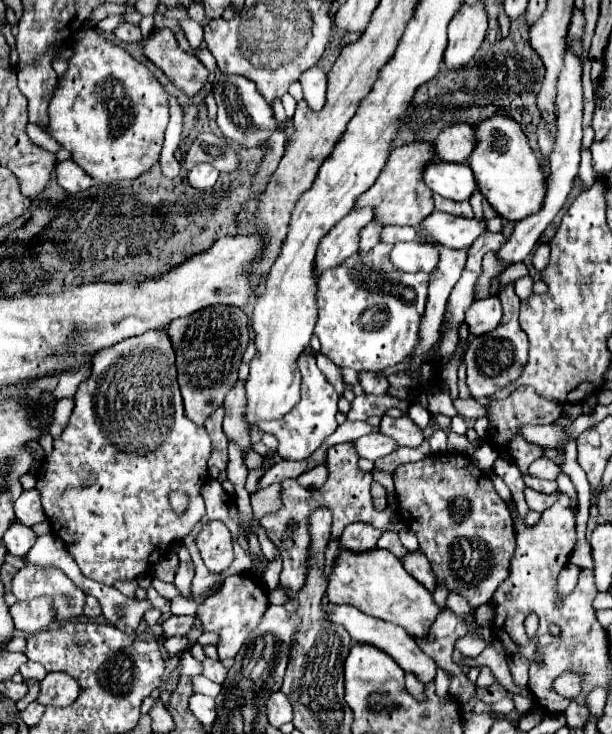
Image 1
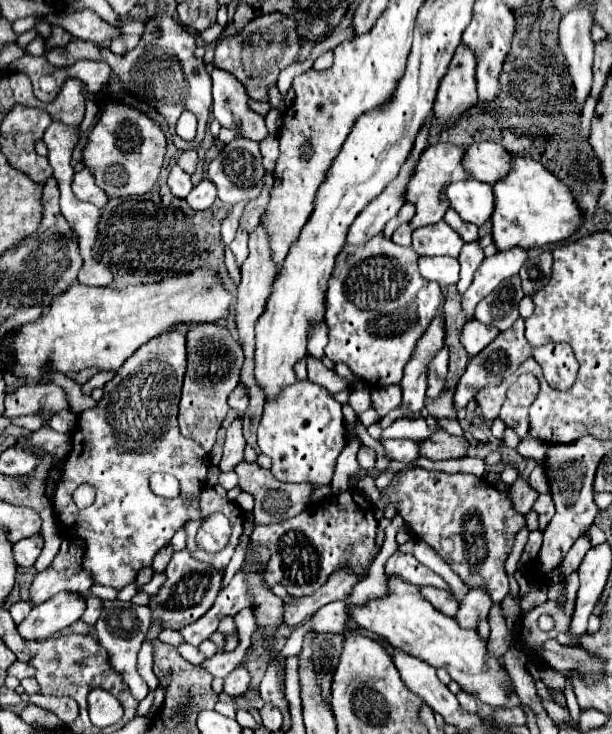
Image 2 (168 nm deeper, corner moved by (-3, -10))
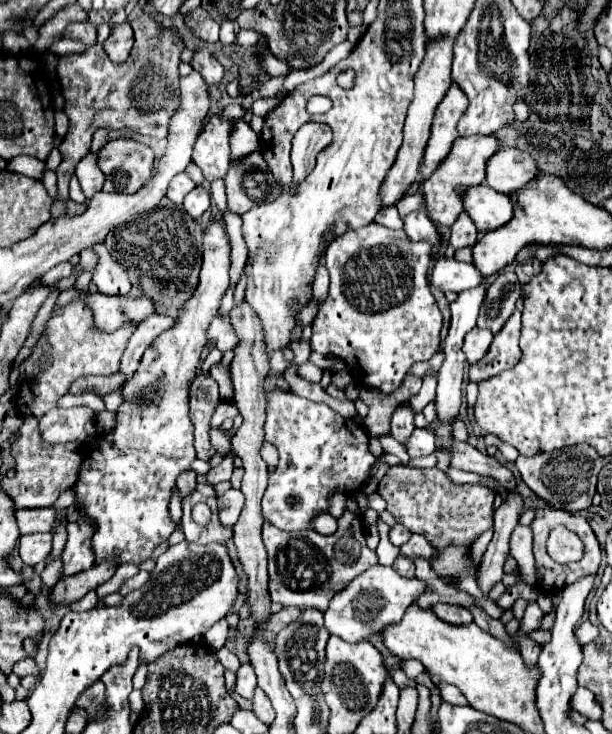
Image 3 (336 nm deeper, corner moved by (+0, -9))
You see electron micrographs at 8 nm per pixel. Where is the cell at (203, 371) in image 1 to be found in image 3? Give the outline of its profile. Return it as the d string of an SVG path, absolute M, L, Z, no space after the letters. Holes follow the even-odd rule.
M198 373L190 387L190 419L194 423L196 457L202 461L210 461L216 453L208 439L210 419L216 401L218 401L218 383L212 377L204 377L202 373Z

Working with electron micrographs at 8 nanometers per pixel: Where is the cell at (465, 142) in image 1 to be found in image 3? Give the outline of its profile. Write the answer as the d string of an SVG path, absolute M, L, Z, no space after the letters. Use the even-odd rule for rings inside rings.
M502 147L486 165L486 185L500 193L516 193L538 175L536 161L512 147Z

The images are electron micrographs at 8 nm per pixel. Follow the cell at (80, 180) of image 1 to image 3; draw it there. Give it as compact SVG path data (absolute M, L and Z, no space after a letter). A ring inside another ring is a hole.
M88 153L78 165L76 165L76 177L80 181L80 187L86 195L86 199L90 199L94 193L102 191L104 185L104 173L98 167L98 155Z

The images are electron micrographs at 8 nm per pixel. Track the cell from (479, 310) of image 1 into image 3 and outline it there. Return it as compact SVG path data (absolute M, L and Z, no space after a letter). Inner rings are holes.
M474 327L470 333L466 333L462 351L464 351L468 363L480 361L480 359L488 353L490 343L492 343L492 333L490 333L488 329L478 329L478 327Z

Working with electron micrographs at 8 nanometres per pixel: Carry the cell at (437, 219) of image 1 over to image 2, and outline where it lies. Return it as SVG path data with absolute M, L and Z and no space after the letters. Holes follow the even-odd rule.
M437 222L431 226L423 226L421 230L413 230L413 250L419 256L451 256L459 258L463 248L463 240L447 222Z

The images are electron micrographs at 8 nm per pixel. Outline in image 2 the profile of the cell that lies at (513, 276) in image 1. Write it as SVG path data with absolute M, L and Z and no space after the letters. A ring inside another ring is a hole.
M511 276L503 280L479 306L475 308L475 318L483 324L493 324L501 332L509 330L513 322L519 318L519 302L523 298L519 276Z

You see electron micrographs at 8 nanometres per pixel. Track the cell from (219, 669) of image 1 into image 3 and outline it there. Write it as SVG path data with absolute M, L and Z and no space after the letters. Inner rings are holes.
M242 665L236 673L236 693L244 699L252 699L256 689L256 673L252 665Z

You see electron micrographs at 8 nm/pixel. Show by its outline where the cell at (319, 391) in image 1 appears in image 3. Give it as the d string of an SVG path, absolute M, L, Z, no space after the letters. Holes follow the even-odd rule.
M278 391L278 393L272 393L268 397L268 419L266 419L266 441L272 443L276 449L278 449L278 455L280 455L280 461L278 461L278 467L274 473L270 473L270 479L268 479L268 487L266 487L266 493L262 497L262 515L264 515L264 521L268 521L270 525L276 525L278 529L282 531L300 531L300 529L314 529L312 527L312 519L318 515L318 513L328 513L328 507L330 507L330 497L340 491L340 493L356 493L368 479L370 479L370 469L374 467L376 463L376 457L370 453L370 437L366 433L366 429L358 429L358 423L354 419L348 419L348 417L342 417L338 415L336 411L332 411L328 405L322 405L322 403L314 403L314 401L308 401L304 397L298 397L290 391Z

